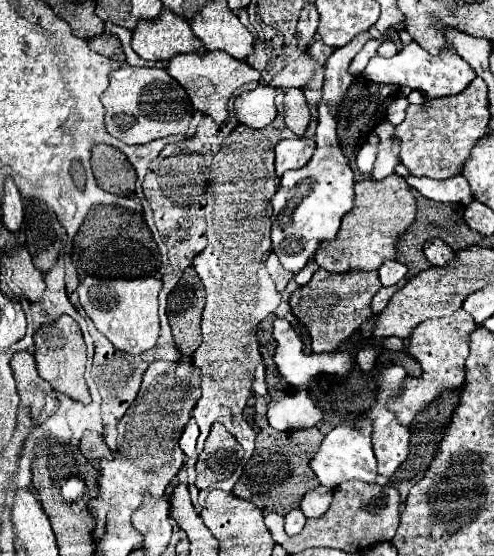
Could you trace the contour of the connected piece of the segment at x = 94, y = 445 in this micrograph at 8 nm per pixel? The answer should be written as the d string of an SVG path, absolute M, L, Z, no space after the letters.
M85 432L83 438L81 438L79 448L81 448L83 456L89 460L89 464L95 466L95 468L99 468L101 458L107 458L107 460L113 458L109 446L103 442L103 438L97 432Z

